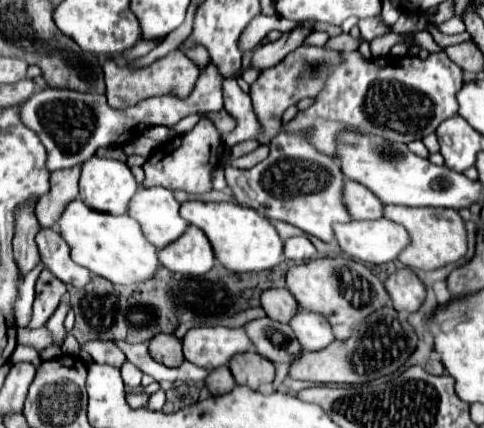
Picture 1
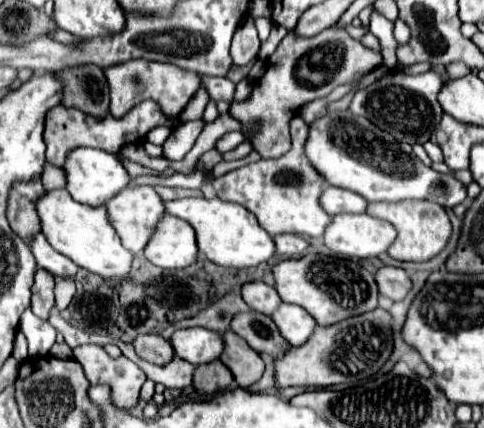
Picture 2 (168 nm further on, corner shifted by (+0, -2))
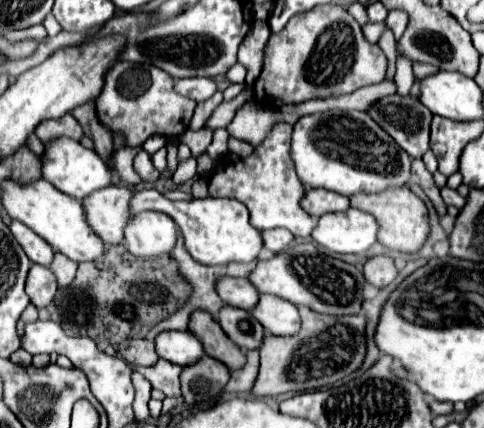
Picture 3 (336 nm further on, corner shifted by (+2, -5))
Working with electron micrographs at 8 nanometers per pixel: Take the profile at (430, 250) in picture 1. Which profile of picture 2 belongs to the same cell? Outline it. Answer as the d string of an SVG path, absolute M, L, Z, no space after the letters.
M398 201L398 203L368 203L366 213L384 221L390 221L398 235L394 243L388 249L388 255L400 261L428 261L434 255L438 255L452 233L450 219L444 211L444 207L434 205L430 201Z

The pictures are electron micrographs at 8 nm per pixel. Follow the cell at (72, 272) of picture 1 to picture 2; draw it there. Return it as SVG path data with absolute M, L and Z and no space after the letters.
M36 233L32 237L30 249L32 249L34 257L36 257L36 263L42 269L46 269L46 271L50 271L54 275L76 275L78 265L72 263L68 257L60 255L58 251L54 251L42 233Z

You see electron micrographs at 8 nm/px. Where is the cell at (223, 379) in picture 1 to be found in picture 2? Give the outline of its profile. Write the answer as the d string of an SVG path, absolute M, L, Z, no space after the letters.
M212 361L206 365L198 365L192 377L192 385L202 395L214 395L218 391L224 391L232 385L234 377L230 369L222 361Z

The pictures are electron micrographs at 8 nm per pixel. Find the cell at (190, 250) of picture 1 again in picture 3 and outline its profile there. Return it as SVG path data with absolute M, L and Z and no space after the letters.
M140 212L124 230L126 248L140 258L158 258L172 252L178 240L176 222L160 212Z

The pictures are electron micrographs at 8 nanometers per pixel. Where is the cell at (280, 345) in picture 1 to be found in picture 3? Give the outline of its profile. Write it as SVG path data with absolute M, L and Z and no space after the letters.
M234 306L222 308L218 314L218 322L222 330L228 334L228 338L240 348L256 350L264 342L264 334L266 334L264 326L250 312L244 312L242 308L234 308Z

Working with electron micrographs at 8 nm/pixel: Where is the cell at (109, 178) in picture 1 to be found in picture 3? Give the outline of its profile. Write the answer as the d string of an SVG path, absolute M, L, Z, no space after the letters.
M52 140L52 144L46 144L42 168L44 168L44 178L50 184L54 184L60 192L64 192L76 200L84 200L92 192L112 184L112 172L104 164L104 160L94 150L84 148L76 140Z

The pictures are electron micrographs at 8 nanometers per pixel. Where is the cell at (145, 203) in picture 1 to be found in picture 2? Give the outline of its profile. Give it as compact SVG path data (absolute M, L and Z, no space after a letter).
M128 185L126 189L122 189L122 193L118 193L118 197L110 197L110 201L106 201L106 211L110 217L110 225L114 225L114 229L118 231L122 245L126 245L126 249L130 249L134 255L140 255L150 235L154 233L156 221L164 215L164 205L154 187Z

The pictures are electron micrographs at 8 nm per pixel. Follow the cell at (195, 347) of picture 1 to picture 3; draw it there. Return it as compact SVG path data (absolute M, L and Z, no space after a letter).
M174 330L156 336L156 350L160 358L180 366L196 364L206 354L202 342L196 340L192 332L174 332Z

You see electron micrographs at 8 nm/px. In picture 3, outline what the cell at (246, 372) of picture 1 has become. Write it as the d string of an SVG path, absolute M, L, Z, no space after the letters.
M194 312L190 318L190 332L200 338L208 356L224 362L230 370L240 370L246 364L246 354L224 334L220 324L208 312Z

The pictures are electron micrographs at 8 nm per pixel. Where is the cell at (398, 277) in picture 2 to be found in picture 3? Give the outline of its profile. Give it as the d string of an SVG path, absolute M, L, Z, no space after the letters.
M374 256L368 258L364 264L364 276L366 280L376 288L386 288L390 282L396 280L398 268L394 266L394 260L388 256Z

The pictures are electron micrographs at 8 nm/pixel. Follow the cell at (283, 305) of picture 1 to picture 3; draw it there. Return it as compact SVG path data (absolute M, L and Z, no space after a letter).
M224 276L216 282L216 290L226 304L236 306L236 308L244 308L248 312L252 312L260 300L260 292L250 284L248 278Z

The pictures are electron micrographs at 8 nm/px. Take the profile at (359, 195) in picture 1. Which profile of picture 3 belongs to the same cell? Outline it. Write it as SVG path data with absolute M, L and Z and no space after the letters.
M324 188L308 190L304 194L304 210L312 216L322 216L328 212L346 212L350 208L350 200L336 192L328 192Z

